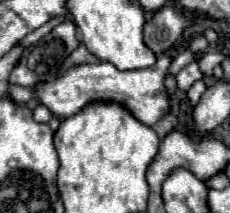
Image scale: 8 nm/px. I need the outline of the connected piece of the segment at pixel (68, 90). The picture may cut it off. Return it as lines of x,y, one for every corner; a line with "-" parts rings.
163,55
157,63
149,69
135,69
135,71
119,71
111,63
89,63
69,69
65,75
51,83
39,83
39,99
55,117
71,117
77,115
81,109
91,105
93,101
101,103
117,103
125,107
135,119
145,125
153,125
169,111
169,99
165,93
165,71
171,65
171,57

